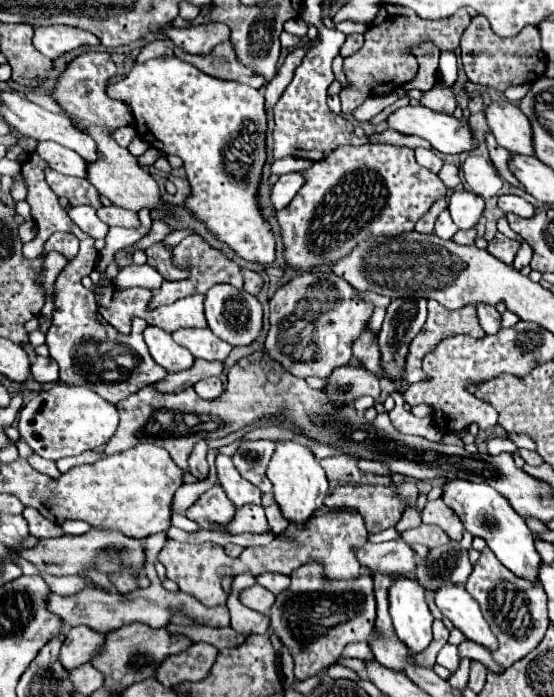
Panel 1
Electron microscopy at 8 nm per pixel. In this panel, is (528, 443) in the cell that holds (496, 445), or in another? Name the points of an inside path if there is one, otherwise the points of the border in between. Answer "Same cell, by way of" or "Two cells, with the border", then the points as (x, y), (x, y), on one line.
Two cells, with the border (503, 435), (505, 437), (508, 437), (510, 440), (513, 440), (514, 444), (516, 444), (516, 446), (519, 449)

